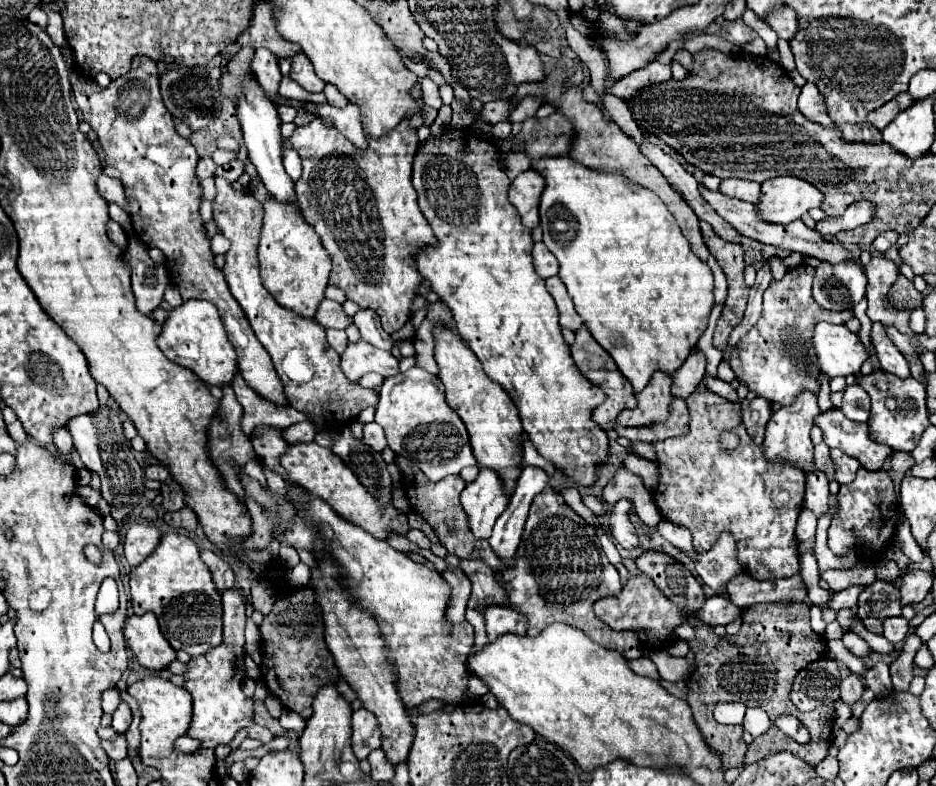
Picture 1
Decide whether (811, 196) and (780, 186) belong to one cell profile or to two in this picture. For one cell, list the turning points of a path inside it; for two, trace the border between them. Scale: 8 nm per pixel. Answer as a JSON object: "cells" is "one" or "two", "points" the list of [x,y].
{"cells":"one","points":[[796,196]]}

